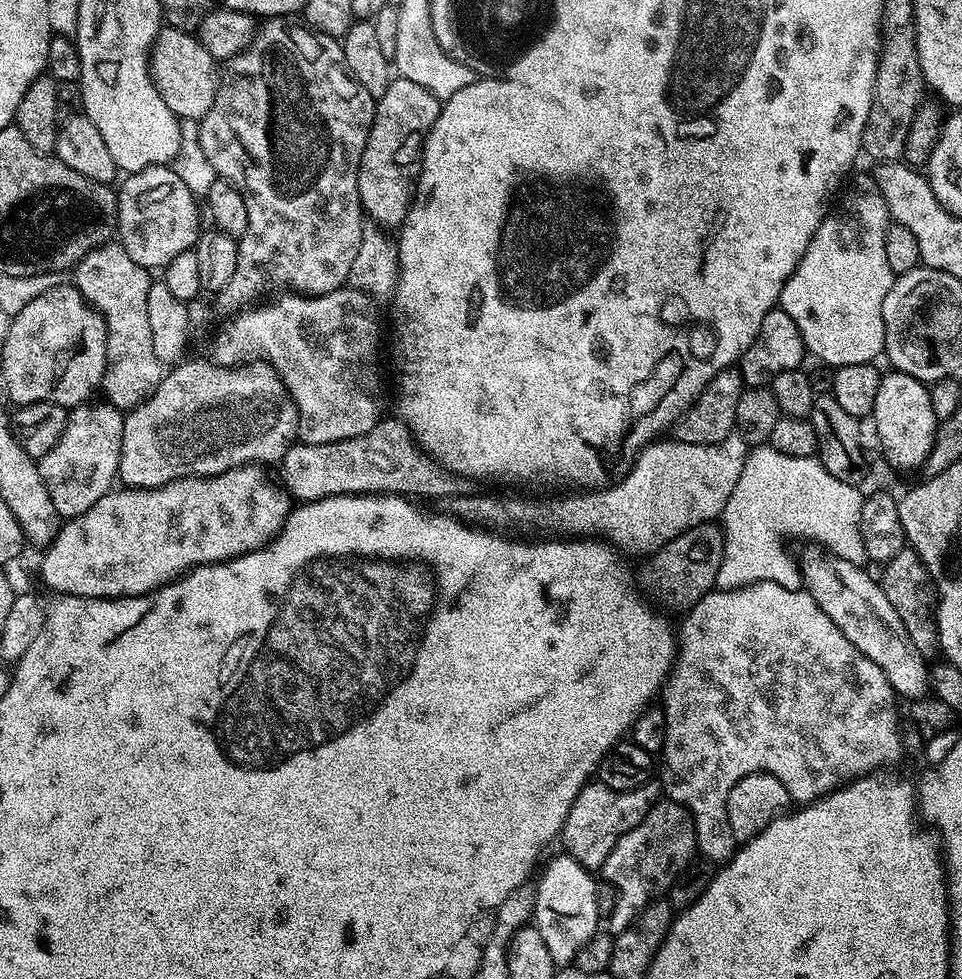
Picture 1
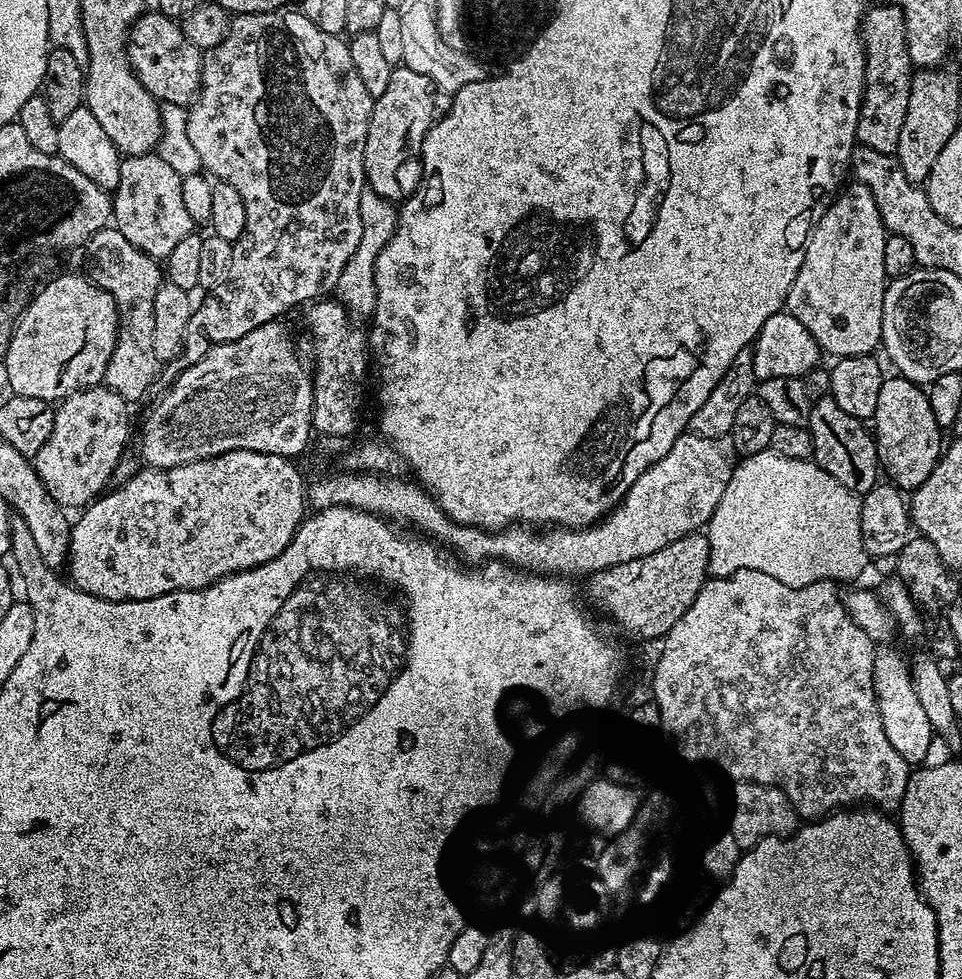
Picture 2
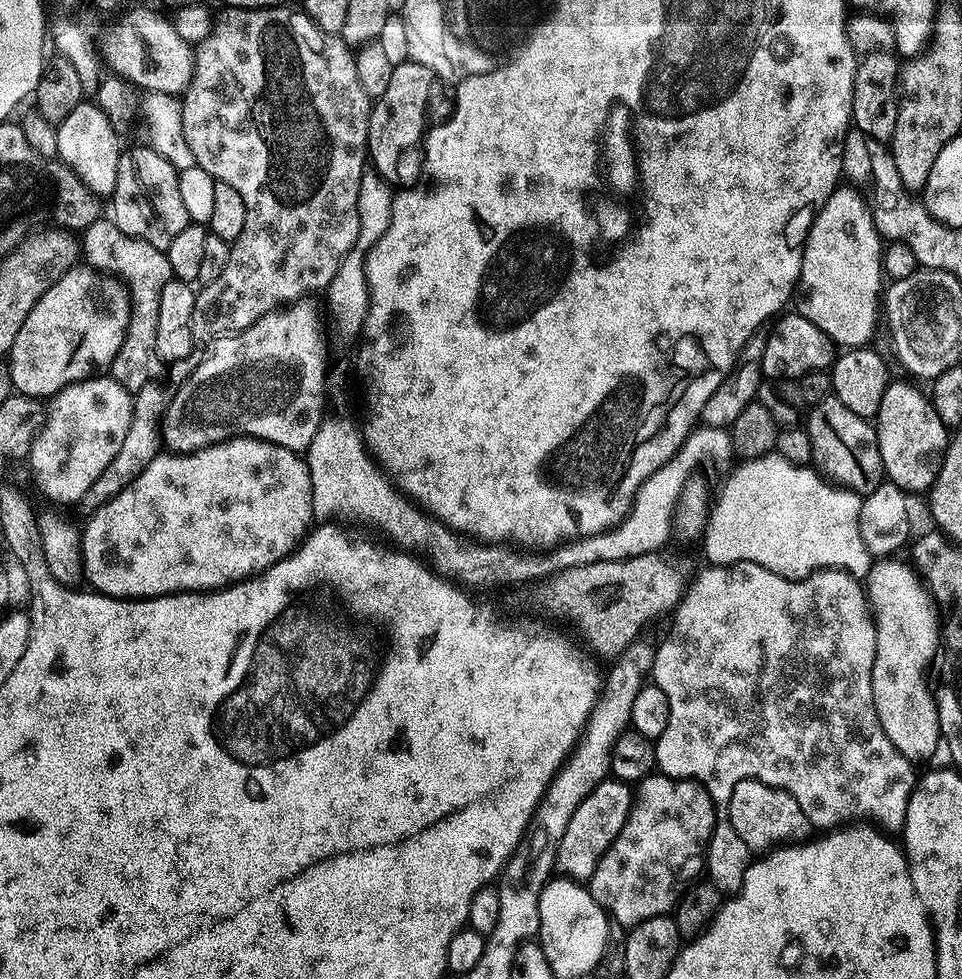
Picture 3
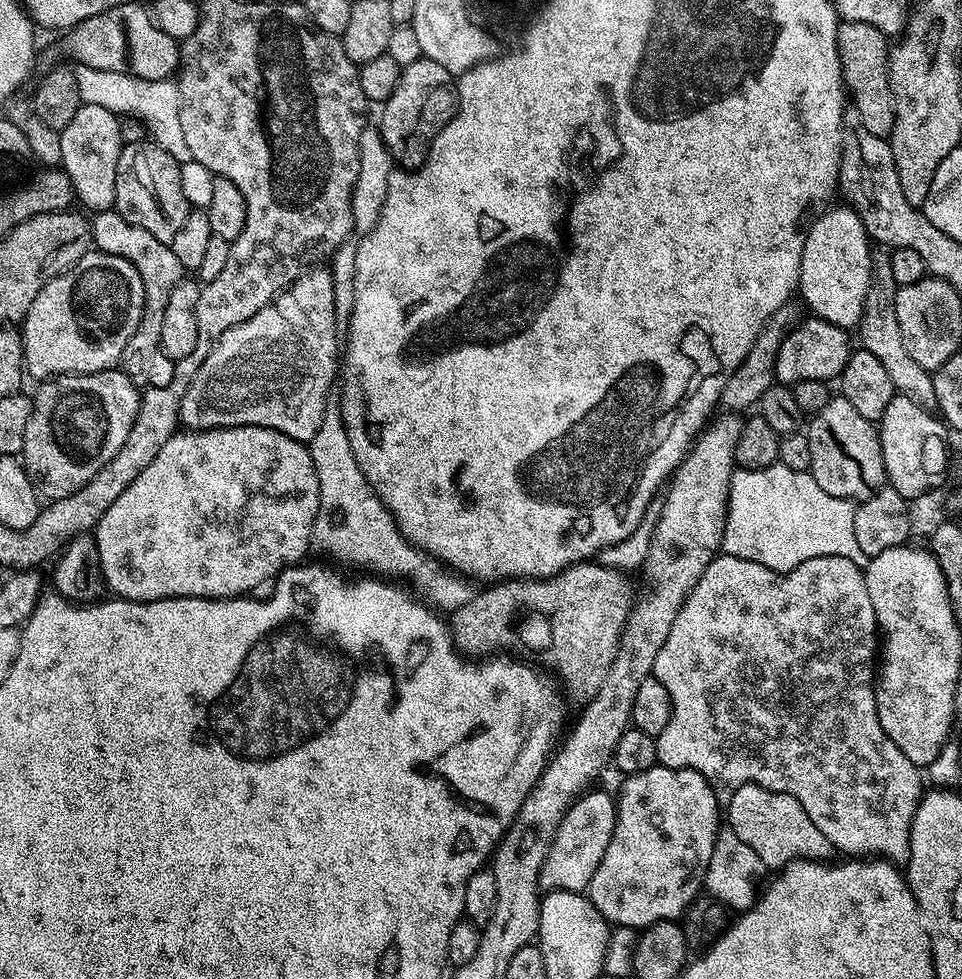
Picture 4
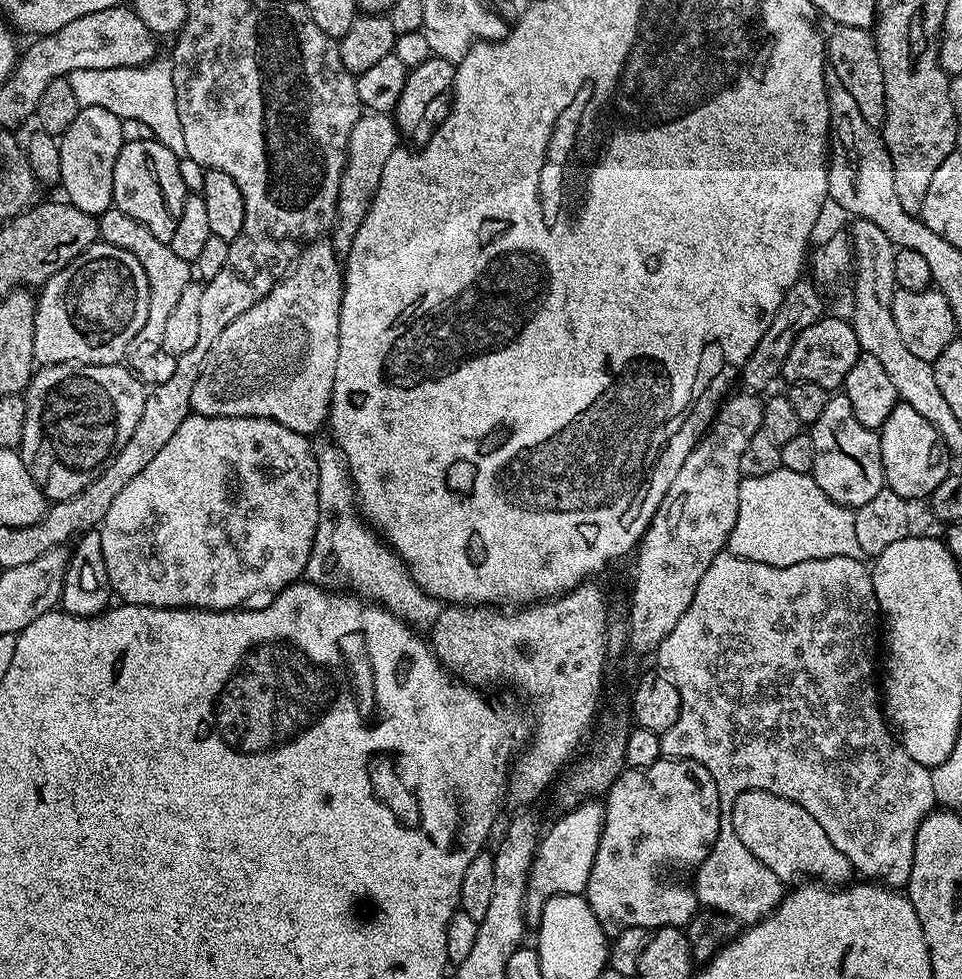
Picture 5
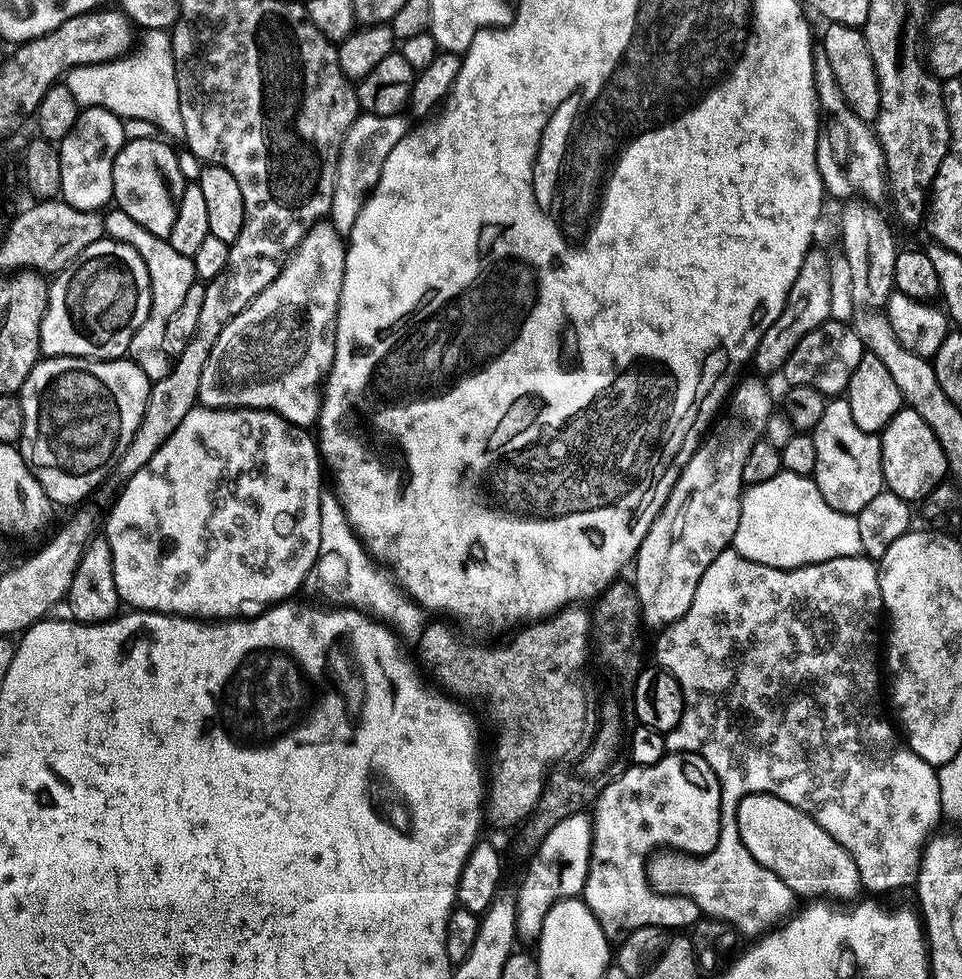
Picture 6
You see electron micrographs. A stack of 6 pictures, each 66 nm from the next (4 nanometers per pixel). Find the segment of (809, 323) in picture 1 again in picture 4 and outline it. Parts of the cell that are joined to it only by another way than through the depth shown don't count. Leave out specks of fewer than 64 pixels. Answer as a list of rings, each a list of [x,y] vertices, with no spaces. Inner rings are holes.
[[[847,206],[830,208],[821,211],[807,229],[800,259],[798,296],[815,319],[852,330],[860,323],[866,290],[872,281],[874,248],[862,218],[855,210]]]

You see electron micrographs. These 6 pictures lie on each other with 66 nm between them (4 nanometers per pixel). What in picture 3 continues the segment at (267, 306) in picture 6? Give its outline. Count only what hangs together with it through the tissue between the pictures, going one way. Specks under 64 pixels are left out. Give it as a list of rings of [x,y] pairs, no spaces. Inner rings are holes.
[[[301,298],[291,301],[285,304],[283,308],[276,308],[273,312],[268,312],[262,318],[258,318],[258,322],[246,326],[246,330],[230,332],[227,336],[220,336],[218,339],[211,341],[209,348],[212,349],[208,353],[205,351],[201,355],[198,370],[194,370],[194,374],[190,374],[190,378],[186,378],[184,383],[172,392],[172,401],[168,403],[168,408],[164,411],[162,444],[169,453],[197,452],[211,444],[231,440],[234,436],[253,436],[259,440],[274,442],[278,446],[286,446],[286,450],[291,452],[307,453],[320,421],[326,415],[326,409],[324,409],[325,380],[330,365],[329,346],[326,343],[326,328],[324,324],[320,325],[320,312],[316,309],[316,304],[312,300],[315,299]]]

